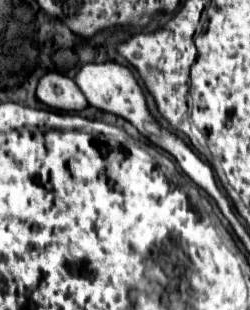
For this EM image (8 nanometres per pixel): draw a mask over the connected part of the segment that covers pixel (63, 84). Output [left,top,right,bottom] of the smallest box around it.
[37,72,87,112]

